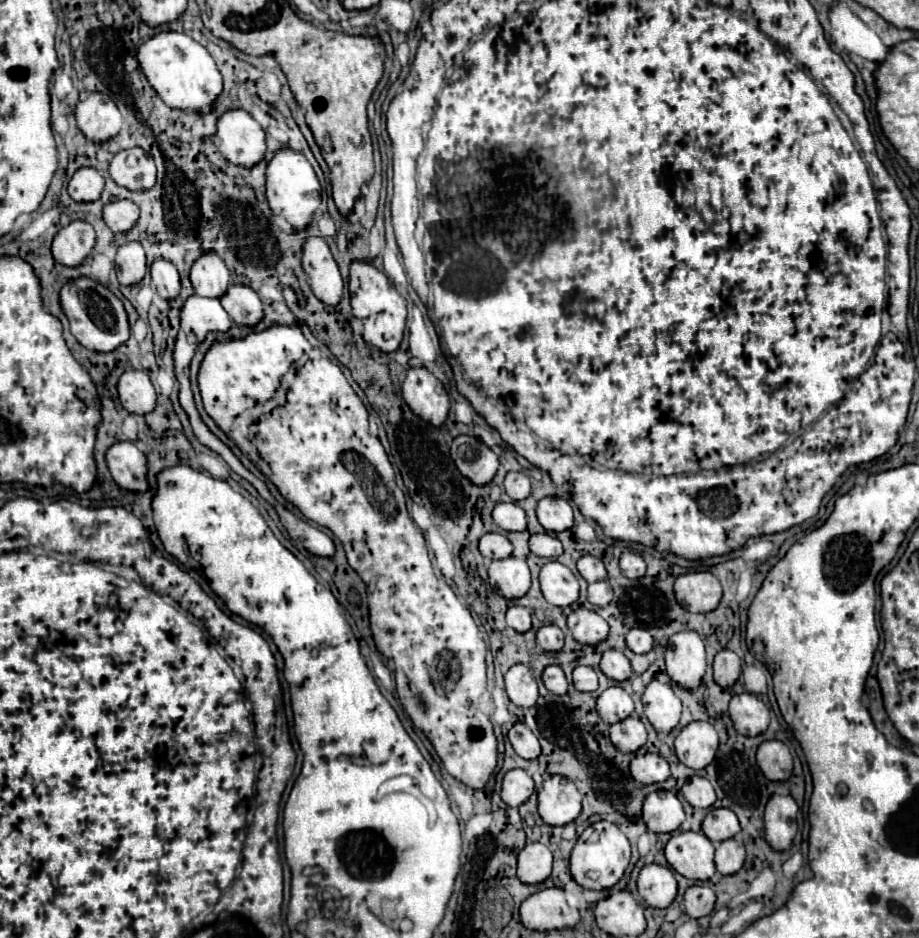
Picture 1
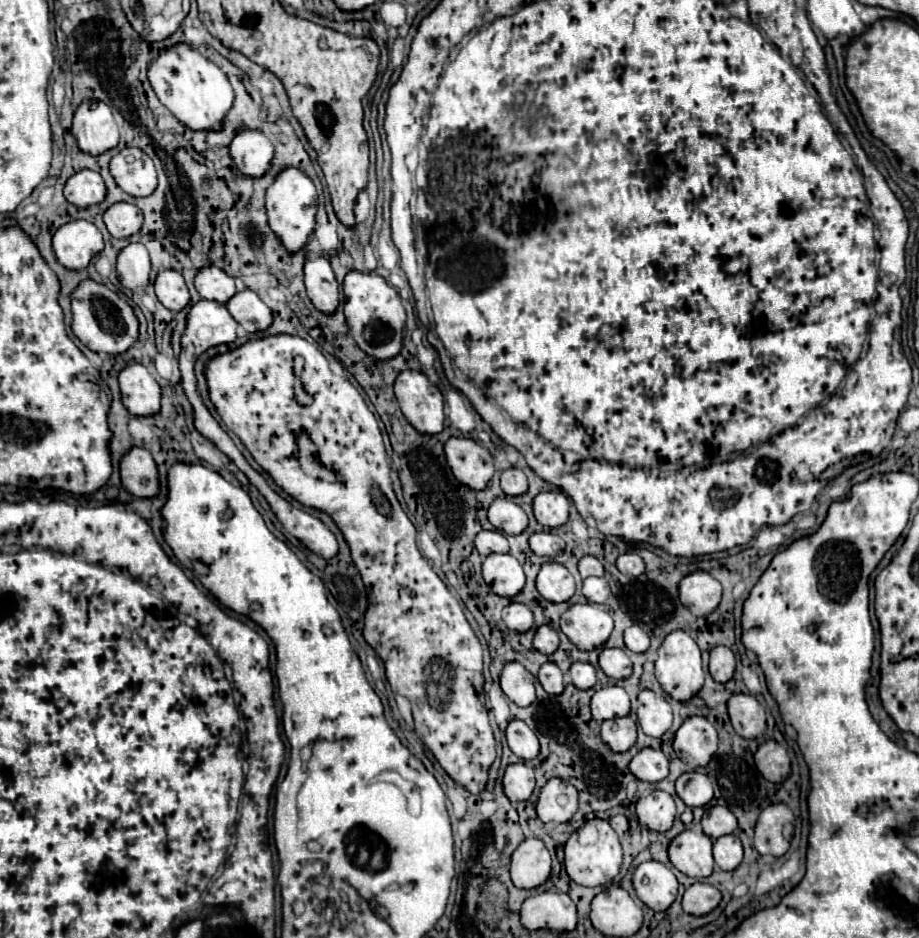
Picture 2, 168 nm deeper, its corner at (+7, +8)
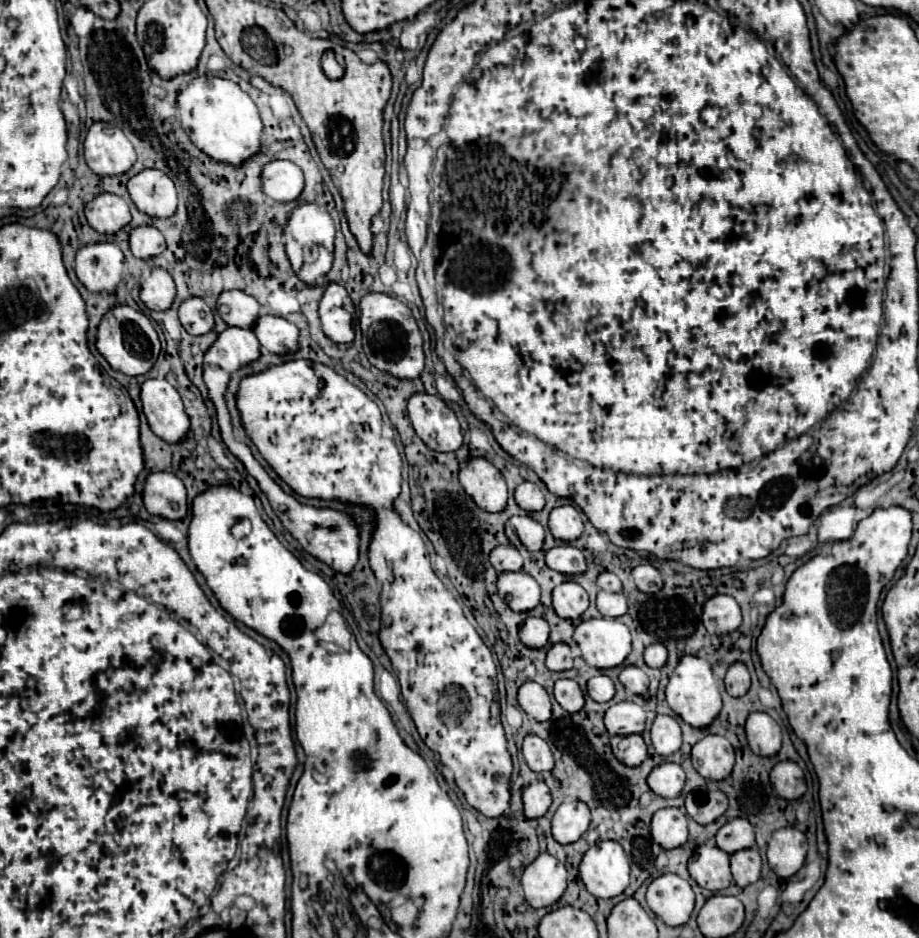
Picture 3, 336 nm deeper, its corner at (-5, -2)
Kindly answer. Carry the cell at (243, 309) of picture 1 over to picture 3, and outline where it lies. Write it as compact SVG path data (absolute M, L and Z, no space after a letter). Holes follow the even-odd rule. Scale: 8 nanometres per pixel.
M259 317L255 327L253 327L259 343L263 349L267 349L269 353L275 355L287 355L287 353L295 353L299 349L297 337L299 337L299 329L289 323L287 319L281 317Z

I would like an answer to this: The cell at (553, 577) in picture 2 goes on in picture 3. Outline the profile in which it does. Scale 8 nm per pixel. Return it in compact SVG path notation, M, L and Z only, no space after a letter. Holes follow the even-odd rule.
M565 581L553 589L553 609L563 619L579 619L589 607L589 597L575 581Z

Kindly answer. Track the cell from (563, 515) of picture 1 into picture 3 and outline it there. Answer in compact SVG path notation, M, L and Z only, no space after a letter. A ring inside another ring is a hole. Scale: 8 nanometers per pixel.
M571 505L555 507L549 515L549 529L555 539L571 543L571 541L579 539L579 535L583 533L581 513Z

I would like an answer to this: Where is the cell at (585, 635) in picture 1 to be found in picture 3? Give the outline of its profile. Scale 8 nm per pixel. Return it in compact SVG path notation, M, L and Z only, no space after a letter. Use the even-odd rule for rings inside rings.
M587 619L573 633L581 657L595 669L611 669L631 653L631 633L619 619Z

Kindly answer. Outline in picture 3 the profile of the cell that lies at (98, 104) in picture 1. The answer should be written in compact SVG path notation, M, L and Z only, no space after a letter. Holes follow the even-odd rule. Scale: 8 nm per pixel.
M93 123L85 137L85 161L101 177L127 173L135 165L135 149L119 127Z

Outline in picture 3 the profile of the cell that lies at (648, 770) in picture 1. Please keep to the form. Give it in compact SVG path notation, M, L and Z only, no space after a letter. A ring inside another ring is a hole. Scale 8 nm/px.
M661 763L649 773L647 783L661 797L677 797L685 785L685 771L677 763Z

